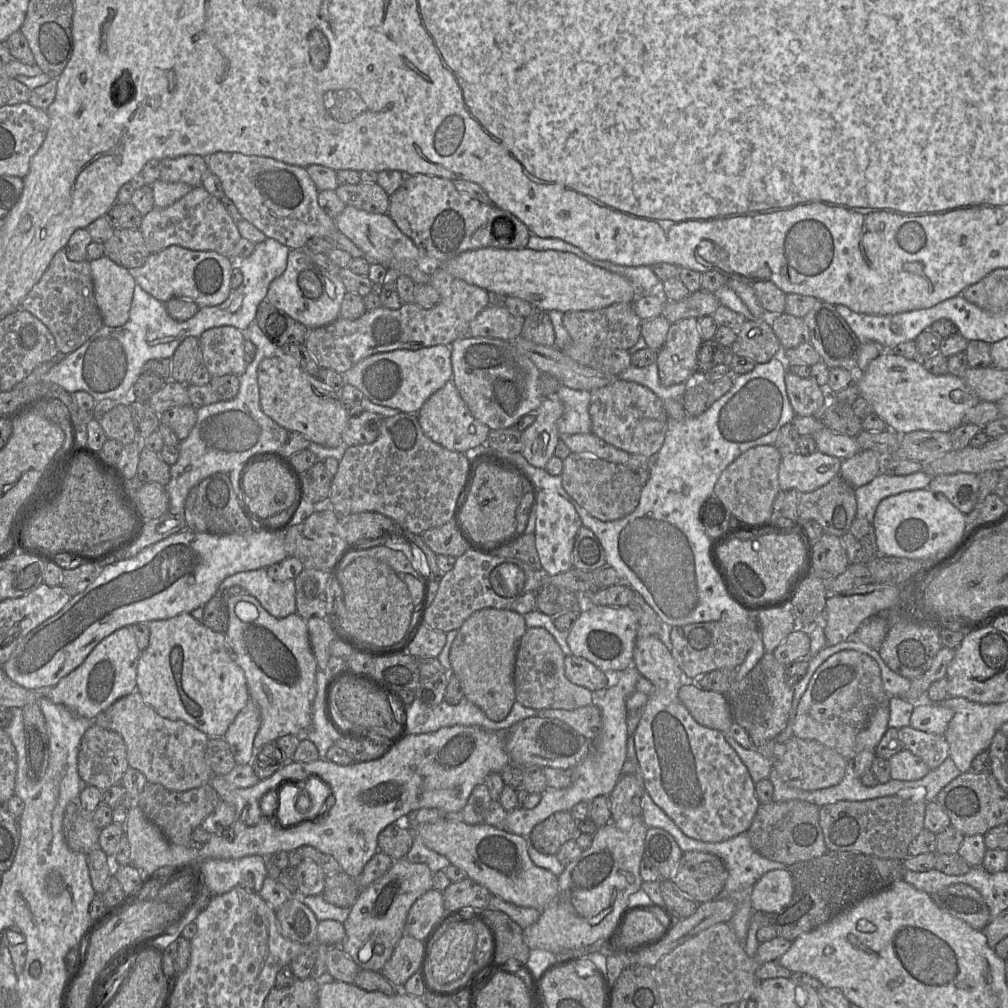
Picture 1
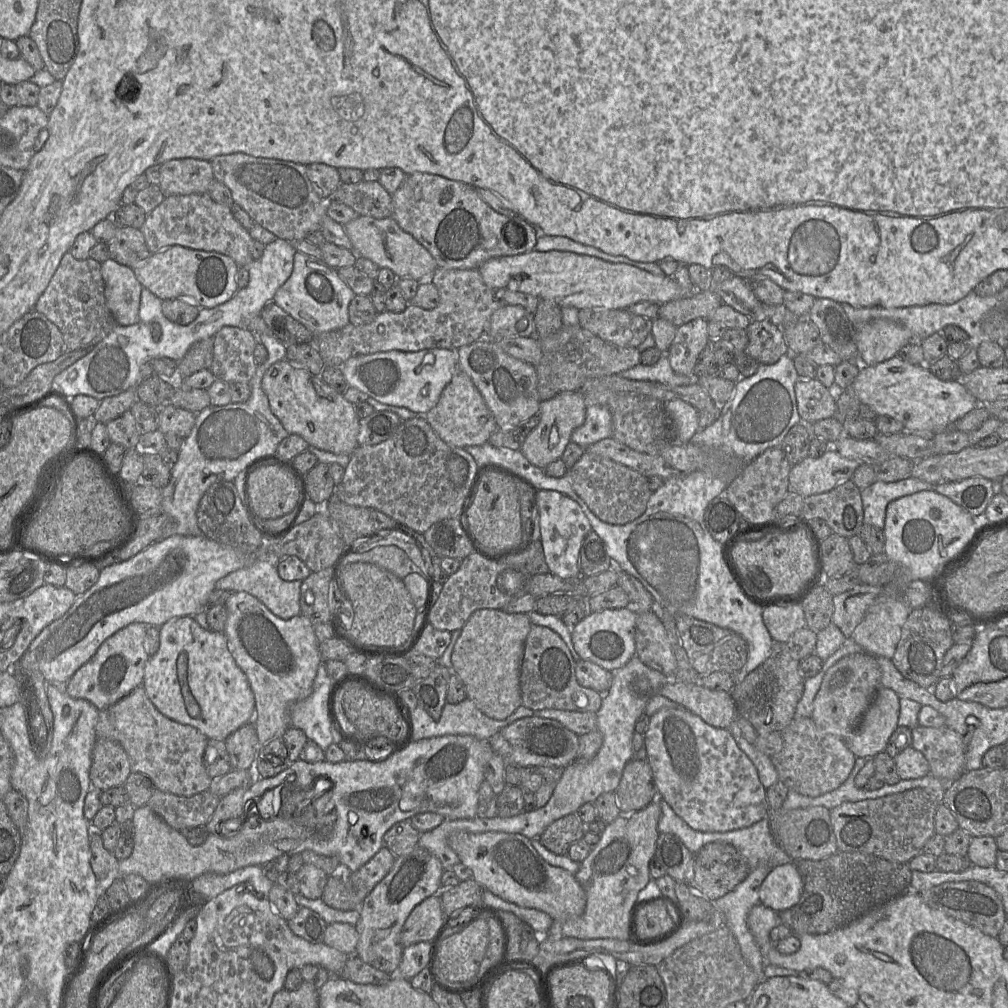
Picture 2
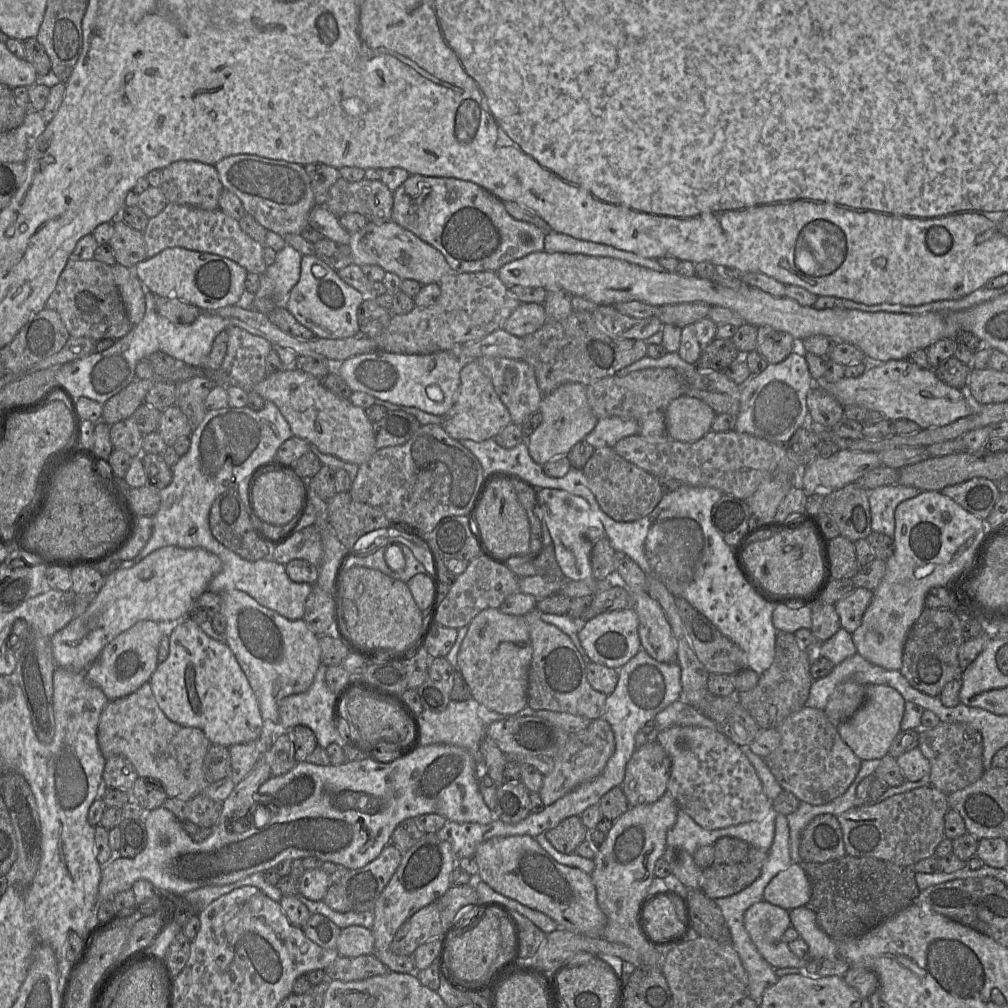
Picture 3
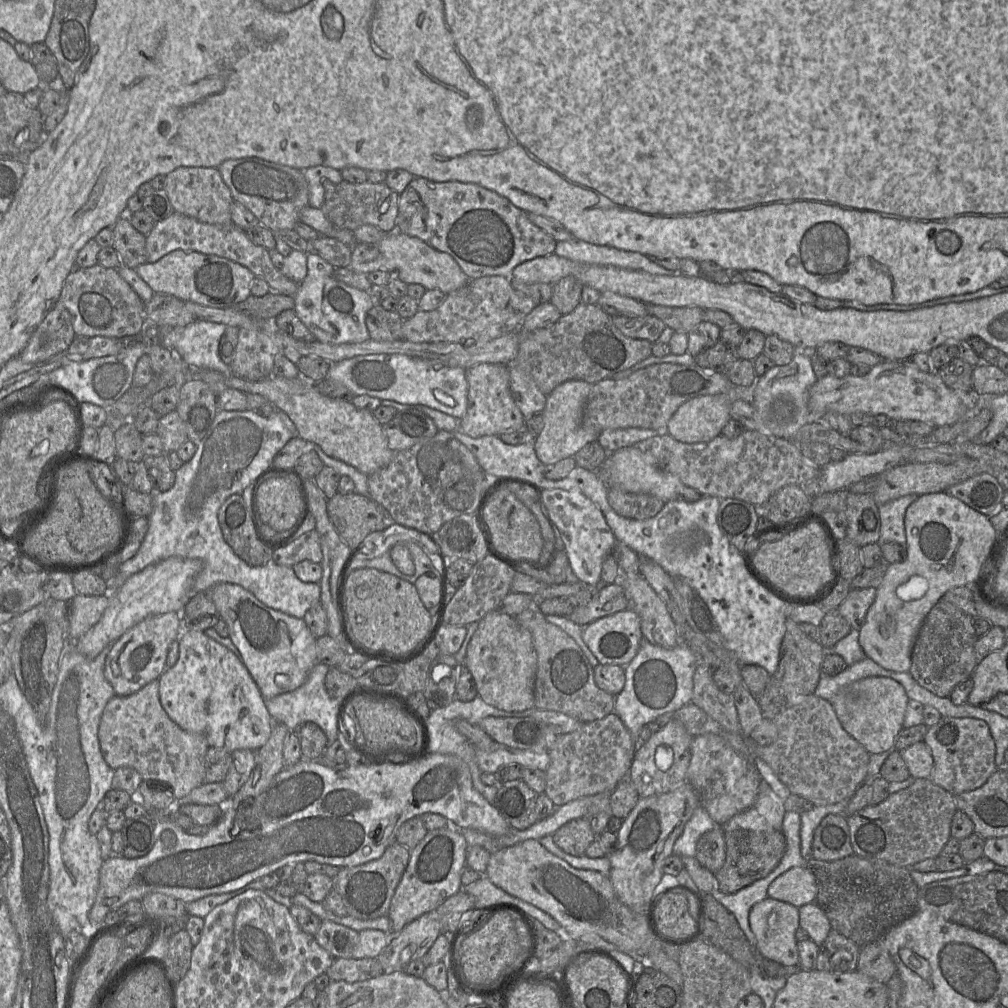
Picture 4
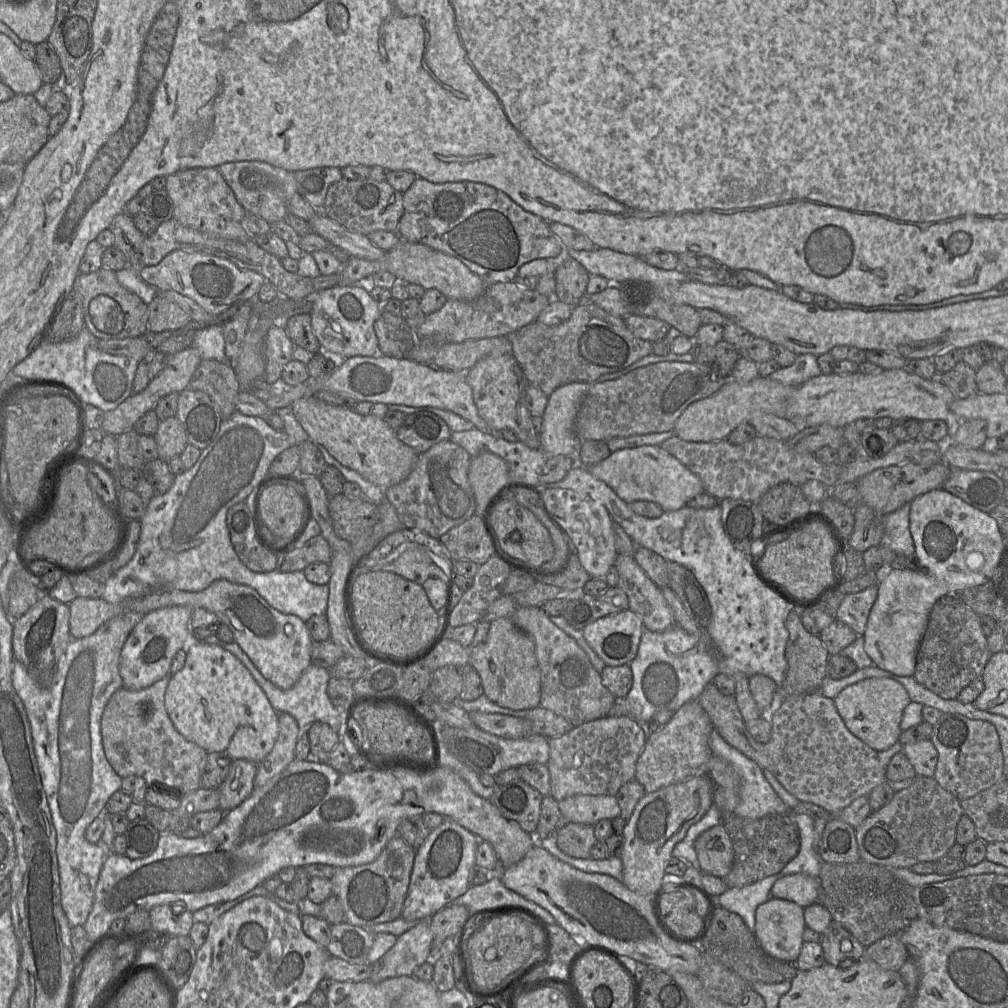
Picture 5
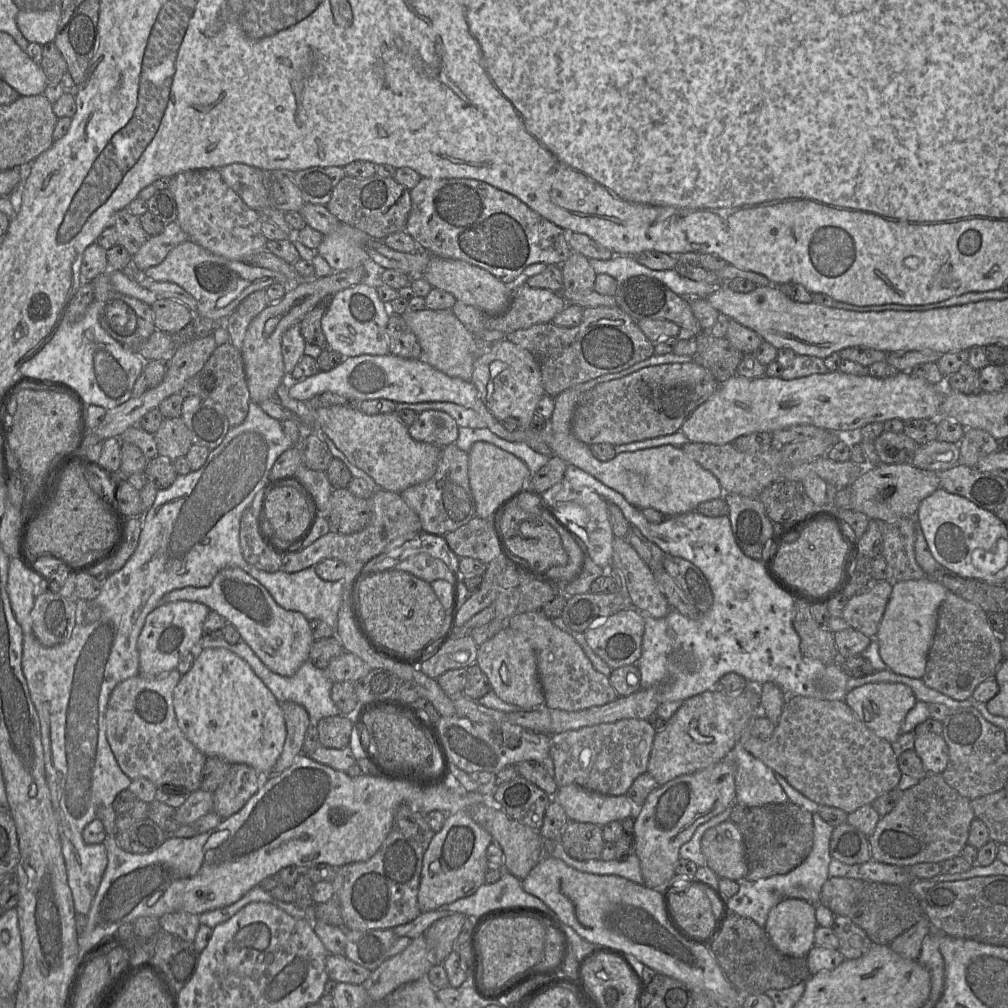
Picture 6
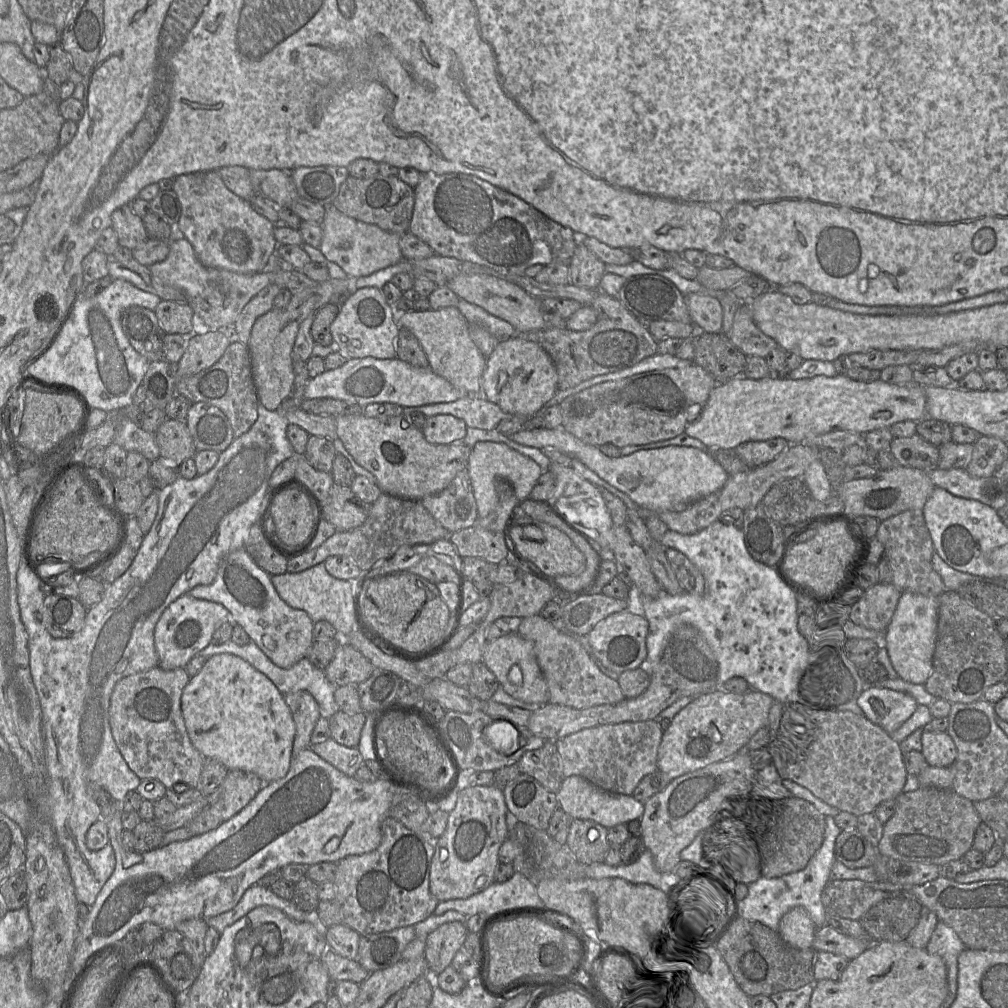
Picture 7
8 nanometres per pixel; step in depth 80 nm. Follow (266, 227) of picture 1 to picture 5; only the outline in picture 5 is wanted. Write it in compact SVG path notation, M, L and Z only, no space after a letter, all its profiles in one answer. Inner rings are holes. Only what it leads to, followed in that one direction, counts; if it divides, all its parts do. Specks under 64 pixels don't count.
M262 161L228 162L217 167L236 199L247 213L259 216L269 223L283 220L288 214L288 202L298 193L294 172Z

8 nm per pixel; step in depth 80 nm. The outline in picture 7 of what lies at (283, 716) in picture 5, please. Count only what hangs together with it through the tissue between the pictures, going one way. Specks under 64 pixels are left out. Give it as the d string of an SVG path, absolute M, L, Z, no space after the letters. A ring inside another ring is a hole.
M295 691L284 695L294 723L295 737L292 748L292 760L303 749L310 747L312 731L320 718L318 704L307 691Z

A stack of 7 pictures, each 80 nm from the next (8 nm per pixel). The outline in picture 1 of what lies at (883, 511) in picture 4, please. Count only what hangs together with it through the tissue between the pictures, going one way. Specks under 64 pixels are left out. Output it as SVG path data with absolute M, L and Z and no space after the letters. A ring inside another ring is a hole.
M922 470L905 476L879 473L871 482L854 490L857 518L872 524L877 506L883 499L906 491L927 489L931 479Z

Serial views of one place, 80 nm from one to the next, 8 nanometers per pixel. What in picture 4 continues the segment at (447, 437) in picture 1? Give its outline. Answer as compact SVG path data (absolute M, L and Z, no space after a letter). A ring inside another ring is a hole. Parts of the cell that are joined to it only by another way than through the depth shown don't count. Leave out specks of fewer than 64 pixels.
M480 363L466 369L465 375L468 383L468 405L465 415L459 420L457 431L479 438L524 430L525 418L510 391L508 365Z

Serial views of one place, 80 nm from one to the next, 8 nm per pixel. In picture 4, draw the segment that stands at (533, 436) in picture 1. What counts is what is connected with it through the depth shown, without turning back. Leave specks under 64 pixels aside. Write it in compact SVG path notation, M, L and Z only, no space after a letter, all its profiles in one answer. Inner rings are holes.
M568 380L547 396L542 411L543 429L533 442L536 455L544 465L573 457L587 443L597 440L600 432L589 429L583 422L583 410L591 387L592 384L582 380Z

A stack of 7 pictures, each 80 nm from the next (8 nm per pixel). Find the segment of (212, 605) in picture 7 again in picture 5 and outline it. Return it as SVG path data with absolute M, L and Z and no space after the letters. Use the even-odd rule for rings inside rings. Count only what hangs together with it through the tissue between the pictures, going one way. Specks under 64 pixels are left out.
M168 606L145 614L135 625L120 654L119 671L123 687L144 689L170 674L176 653L192 640L190 629L192 609L187 606Z

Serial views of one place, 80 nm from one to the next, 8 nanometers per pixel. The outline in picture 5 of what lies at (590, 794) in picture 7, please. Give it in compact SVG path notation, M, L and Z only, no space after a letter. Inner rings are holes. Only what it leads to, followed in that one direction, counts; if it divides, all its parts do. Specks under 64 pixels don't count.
M575 795L558 802L563 817L571 823L596 824L602 819L620 817L620 807L614 796L611 795Z

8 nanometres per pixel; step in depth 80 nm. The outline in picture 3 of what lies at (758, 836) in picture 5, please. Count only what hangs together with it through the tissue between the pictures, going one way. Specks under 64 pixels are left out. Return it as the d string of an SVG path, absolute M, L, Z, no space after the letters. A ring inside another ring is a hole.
M723 837L714 844L714 861L703 869L699 889L709 898L717 899L736 894L752 884L761 874L768 851L734 837Z

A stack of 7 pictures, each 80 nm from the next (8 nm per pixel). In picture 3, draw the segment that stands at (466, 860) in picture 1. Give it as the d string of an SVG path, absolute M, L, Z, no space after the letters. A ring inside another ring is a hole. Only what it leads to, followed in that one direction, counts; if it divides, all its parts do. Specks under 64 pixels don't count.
M528 835L493 837L480 844L473 856L478 864L478 879L496 892L546 914L560 928L603 938L607 918L597 903L591 874L558 863L535 838Z

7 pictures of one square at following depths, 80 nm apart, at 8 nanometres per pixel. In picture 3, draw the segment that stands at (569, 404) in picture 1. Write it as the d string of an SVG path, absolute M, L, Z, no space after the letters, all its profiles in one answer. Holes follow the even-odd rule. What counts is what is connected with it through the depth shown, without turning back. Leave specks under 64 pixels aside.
M612 416L598 419L594 429L584 438L584 441L595 449L613 448L619 440L638 433L638 421Z

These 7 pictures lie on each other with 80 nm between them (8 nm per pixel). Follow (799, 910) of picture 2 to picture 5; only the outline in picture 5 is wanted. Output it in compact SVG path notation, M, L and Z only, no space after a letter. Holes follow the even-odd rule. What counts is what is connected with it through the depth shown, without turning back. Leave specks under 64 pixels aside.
M859 860L854 863L822 862L819 901L863 946L868 947L903 931L919 918L914 887L895 876L885 866Z

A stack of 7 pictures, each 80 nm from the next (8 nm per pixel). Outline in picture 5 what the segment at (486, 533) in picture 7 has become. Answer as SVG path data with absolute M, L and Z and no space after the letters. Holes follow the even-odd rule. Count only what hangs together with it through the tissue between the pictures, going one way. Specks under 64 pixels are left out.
M475 514L439 540L453 561L467 560L482 565L492 556L500 557L485 520Z

